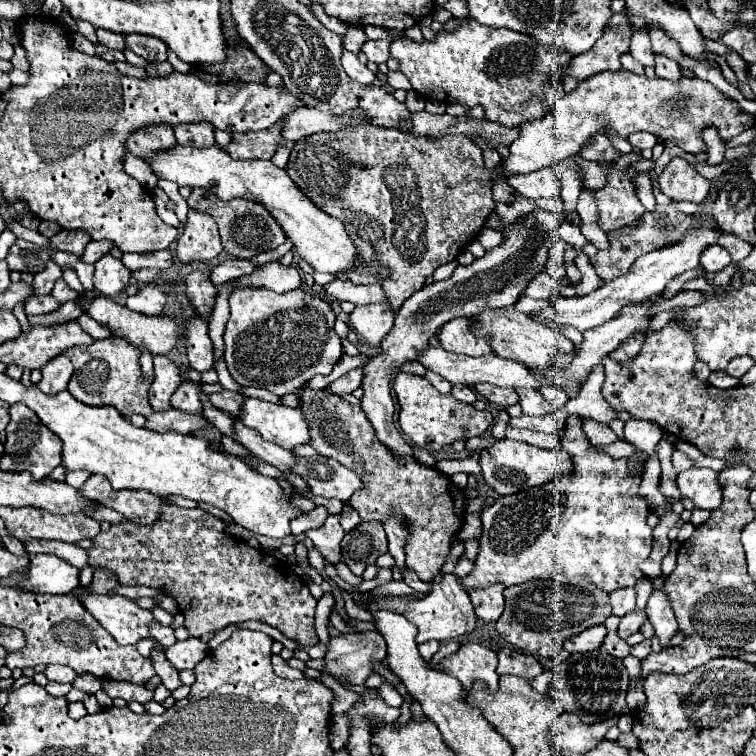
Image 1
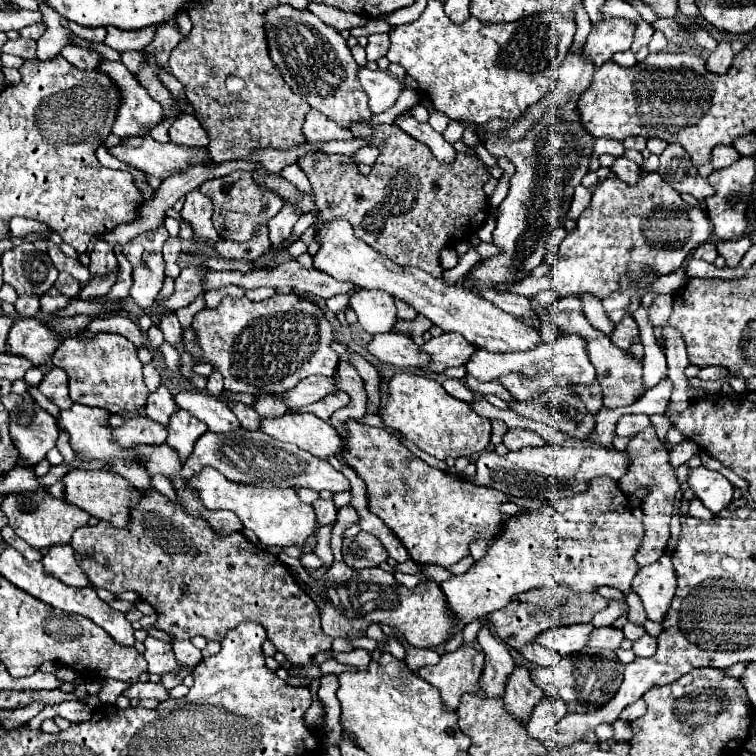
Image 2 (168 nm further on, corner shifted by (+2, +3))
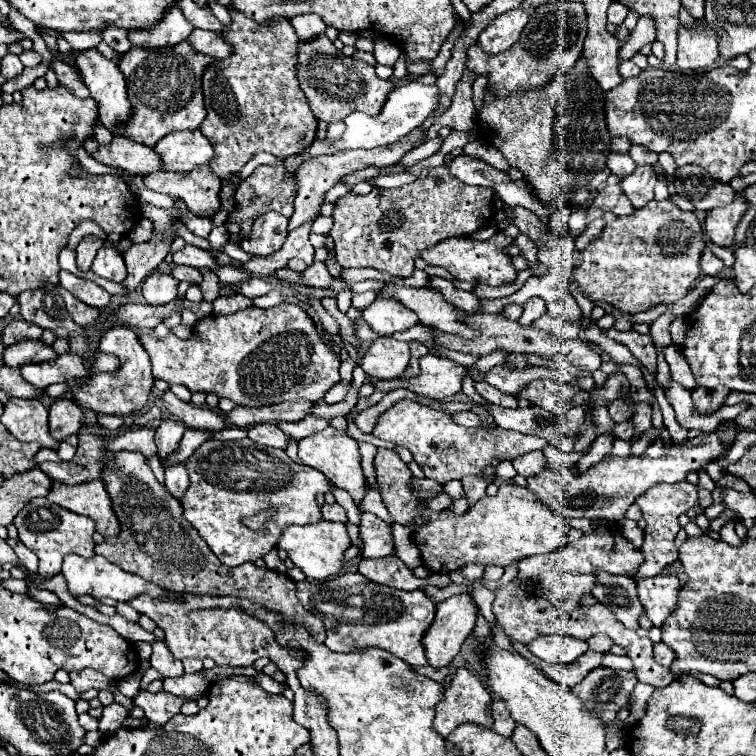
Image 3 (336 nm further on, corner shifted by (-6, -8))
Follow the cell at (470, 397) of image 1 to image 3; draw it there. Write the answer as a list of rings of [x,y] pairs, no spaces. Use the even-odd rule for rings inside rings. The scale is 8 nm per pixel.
[[[502,460],[502,462],[498,464],[498,468],[496,468],[496,474],[498,474],[498,478],[502,478],[502,480],[512,480],[512,478],[516,476],[516,470],[514,470],[514,466],[512,466],[510,460]]]

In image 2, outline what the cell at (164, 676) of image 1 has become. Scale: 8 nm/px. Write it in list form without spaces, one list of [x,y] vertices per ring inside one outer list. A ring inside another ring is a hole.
[[[146,637],[144,645],[146,645],[144,659],[148,663],[148,673],[164,675],[164,673],[178,671],[180,665],[176,663],[176,657],[174,657],[174,651],[172,651],[172,643],[158,641],[154,637]]]

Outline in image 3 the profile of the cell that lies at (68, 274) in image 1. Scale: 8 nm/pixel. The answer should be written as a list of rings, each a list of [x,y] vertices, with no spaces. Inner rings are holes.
[[[86,236],[78,248],[76,248],[76,264],[78,264],[78,270],[82,272],[88,272],[90,266],[92,266],[92,260],[98,252],[98,248],[104,244],[104,240],[96,238],[96,236]]]

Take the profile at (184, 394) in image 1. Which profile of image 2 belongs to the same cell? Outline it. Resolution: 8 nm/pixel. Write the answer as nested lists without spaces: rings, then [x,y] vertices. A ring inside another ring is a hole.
[[[178,409],[172,415],[172,421],[168,425],[166,443],[178,453],[180,461],[184,463],[188,459],[188,455],[192,453],[192,447],[198,441],[198,437],[204,435],[206,431],[208,431],[208,427],[204,423],[200,423],[192,415],[184,413],[184,409]]]

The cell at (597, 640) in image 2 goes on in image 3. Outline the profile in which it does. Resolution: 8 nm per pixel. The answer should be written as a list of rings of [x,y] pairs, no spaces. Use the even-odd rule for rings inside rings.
[[[512,642],[514,649],[524,658],[528,658],[536,668],[540,668],[548,678],[564,684],[566,688],[572,688],[574,684],[578,684],[590,670],[594,670],[596,666],[602,664],[602,658],[606,656],[604,652],[594,652],[588,650],[584,656],[580,656],[576,662],[568,664],[568,666],[556,666],[556,664],[548,664],[542,660],[536,660],[528,650],[527,646],[518,642]]]

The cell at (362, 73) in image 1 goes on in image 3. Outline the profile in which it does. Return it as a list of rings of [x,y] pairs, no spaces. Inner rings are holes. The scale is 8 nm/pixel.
[[[406,82],[406,84],[396,84],[392,92],[388,94],[382,110],[378,116],[370,120],[361,120],[357,111],[350,113],[345,119],[346,126],[342,138],[334,142],[334,148],[340,150],[354,150],[354,148],[376,148],[384,144],[392,144],[400,138],[404,138],[408,132],[412,132],[416,126],[424,122],[424,118],[434,110],[438,100],[438,88],[436,86],[424,86],[418,82]]]

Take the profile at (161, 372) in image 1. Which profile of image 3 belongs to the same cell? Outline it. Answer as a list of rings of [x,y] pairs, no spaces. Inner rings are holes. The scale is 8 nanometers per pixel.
[[[166,418],[160,422],[160,426],[156,428],[156,446],[158,446],[160,460],[166,460],[168,454],[172,454],[178,448],[184,432],[186,432],[186,426],[178,420]]]

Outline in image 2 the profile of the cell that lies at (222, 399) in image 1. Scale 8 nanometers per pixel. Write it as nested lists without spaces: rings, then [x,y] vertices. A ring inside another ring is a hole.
[[[236,403],[232,411],[234,411],[236,419],[240,421],[240,425],[242,425],[244,429],[248,429],[248,431],[256,431],[256,429],[260,429],[260,425],[262,425],[262,417],[260,417],[252,407],[248,407],[248,405],[244,405],[244,403]]]

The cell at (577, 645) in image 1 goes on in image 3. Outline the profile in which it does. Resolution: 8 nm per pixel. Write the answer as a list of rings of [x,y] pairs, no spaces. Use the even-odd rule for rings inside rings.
[[[540,636],[528,644],[530,652],[552,664],[570,664],[588,652],[588,642],[572,636]]]

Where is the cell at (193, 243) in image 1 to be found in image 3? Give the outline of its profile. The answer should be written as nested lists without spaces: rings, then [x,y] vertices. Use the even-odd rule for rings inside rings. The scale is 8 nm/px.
[[[210,168],[192,170],[184,176],[172,172],[156,172],[144,176],[144,182],[156,192],[180,196],[196,216],[214,218],[214,214],[220,210],[220,178],[216,178]]]

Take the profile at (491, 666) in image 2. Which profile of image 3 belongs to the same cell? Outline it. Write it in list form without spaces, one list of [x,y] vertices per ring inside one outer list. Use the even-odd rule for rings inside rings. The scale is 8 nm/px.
[[[494,700],[492,702],[492,716],[494,716],[494,732],[500,732],[502,736],[512,736],[516,722],[512,720],[512,714],[504,700]]]

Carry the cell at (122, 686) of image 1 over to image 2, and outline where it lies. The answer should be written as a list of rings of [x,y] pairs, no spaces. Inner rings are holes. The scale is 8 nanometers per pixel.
[[[134,683],[124,691],[124,697],[128,699],[156,699],[156,701],[166,701],[168,691],[164,689],[162,683]]]

